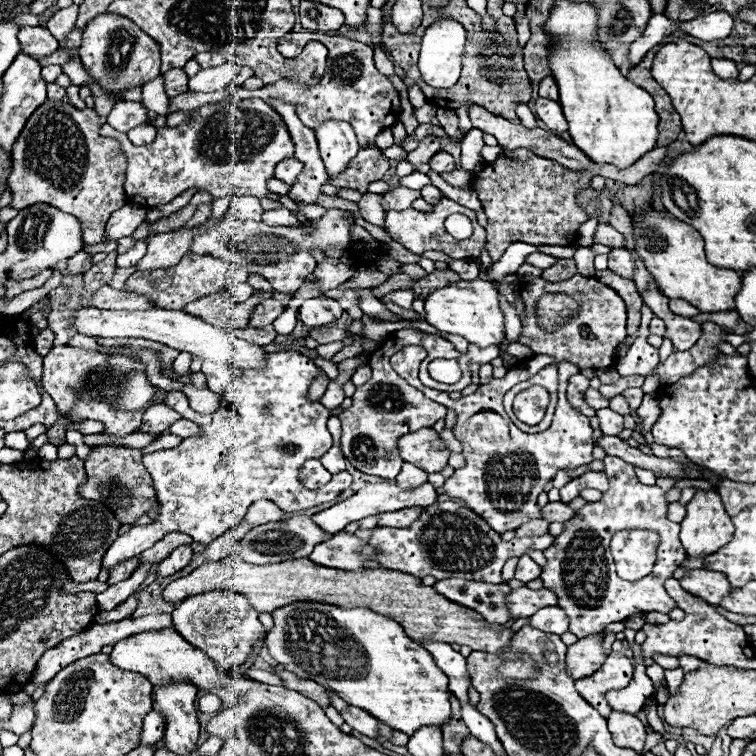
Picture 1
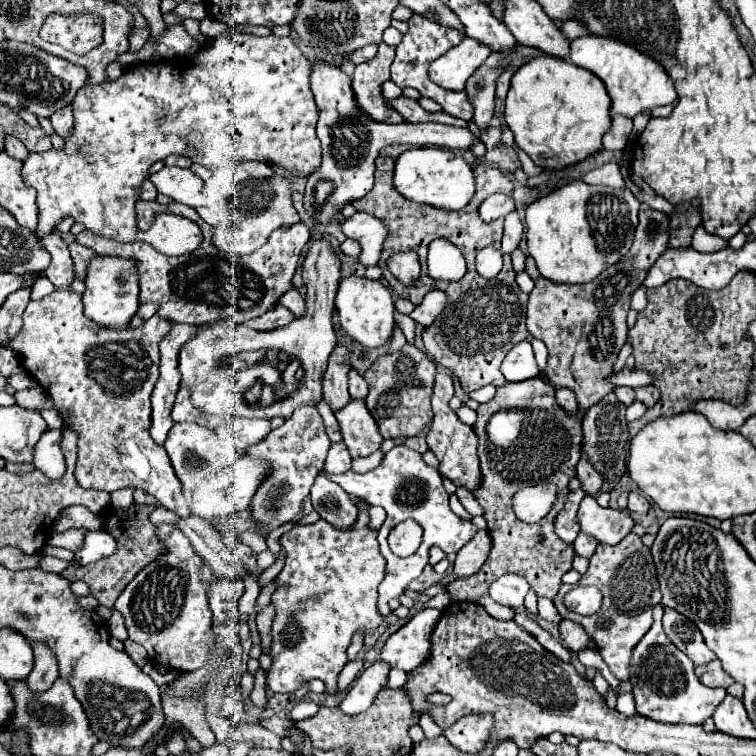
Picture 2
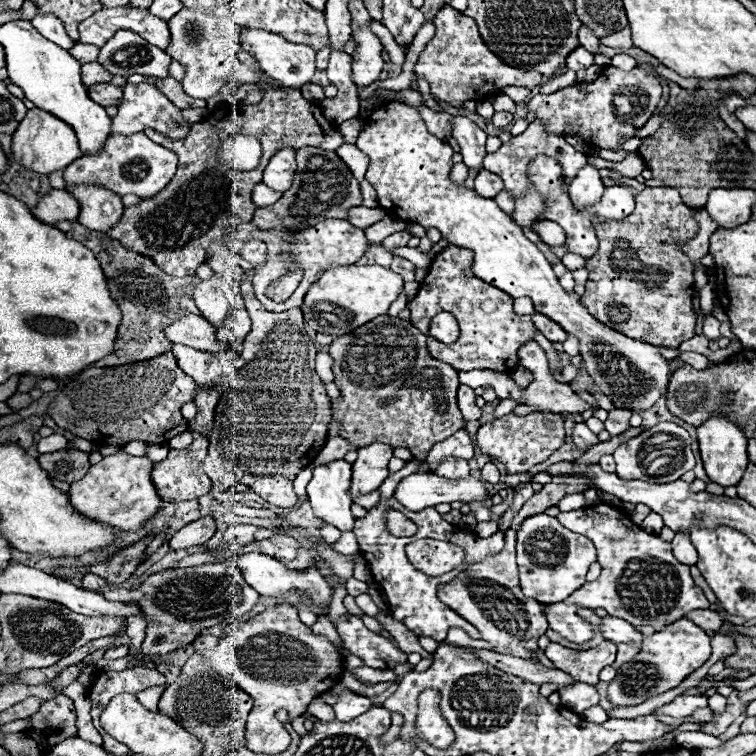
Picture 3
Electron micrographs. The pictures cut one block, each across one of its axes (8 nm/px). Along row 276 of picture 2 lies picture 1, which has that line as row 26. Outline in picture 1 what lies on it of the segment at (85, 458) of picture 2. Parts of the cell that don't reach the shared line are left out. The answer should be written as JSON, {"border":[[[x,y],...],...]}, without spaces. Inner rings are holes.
{"border":[[[76,4],[58,10],[58,12],[50,18],[50,22],[48,22],[50,34],[52,34],[56,40],[62,40],[62,38],[74,28],[76,16],[78,16],[78,6],[76,6]]]}

